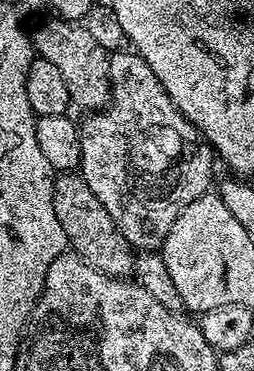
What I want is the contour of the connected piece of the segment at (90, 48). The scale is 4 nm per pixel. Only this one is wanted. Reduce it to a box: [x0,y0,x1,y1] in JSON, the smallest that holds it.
[31,18,109,113]

